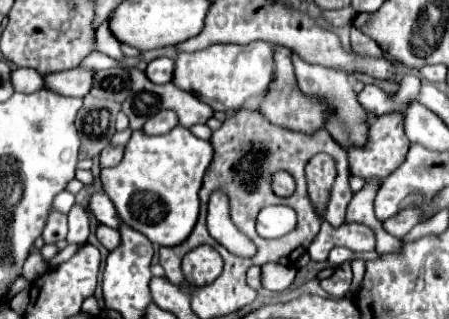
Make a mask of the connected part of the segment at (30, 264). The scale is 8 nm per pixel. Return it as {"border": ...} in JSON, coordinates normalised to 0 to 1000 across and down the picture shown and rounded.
{"border":[[[69,793],[51,831],[51,868],[65,881],[78,881],[91,856],[105,850],[105,818],[87,793]]]}

